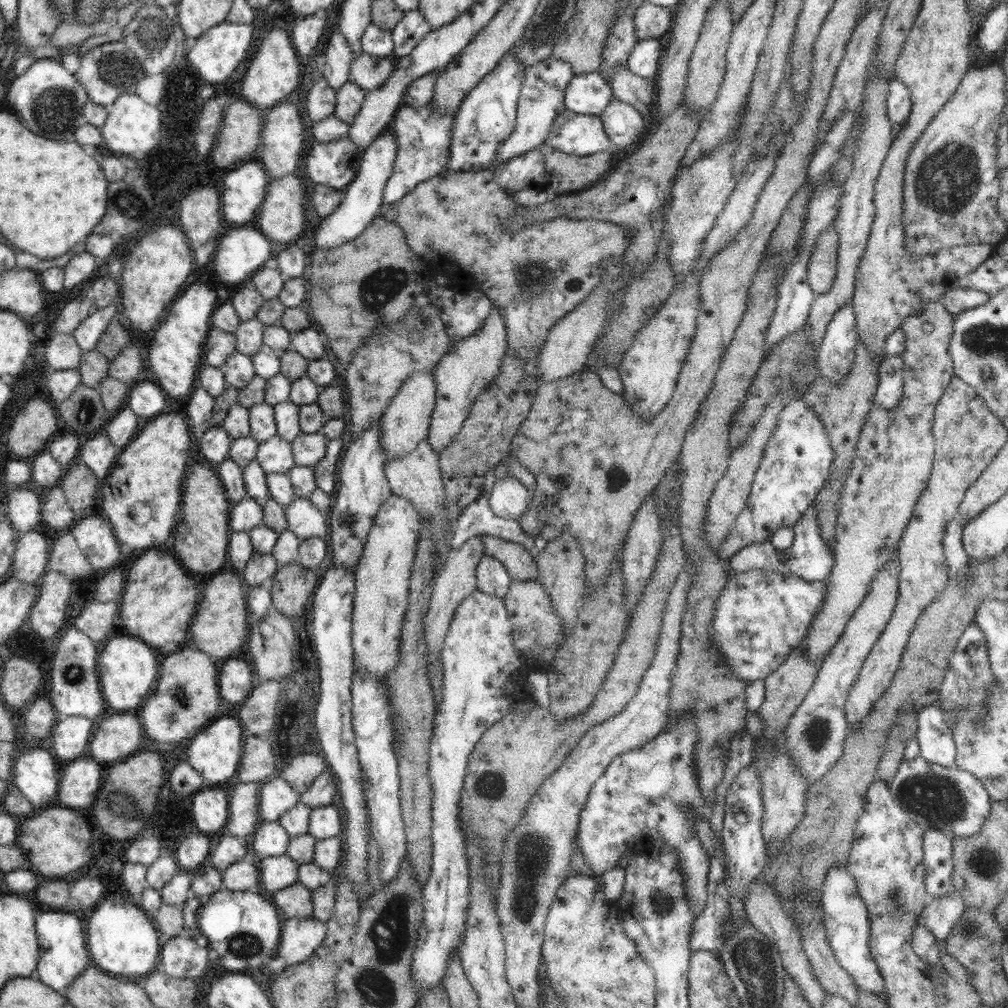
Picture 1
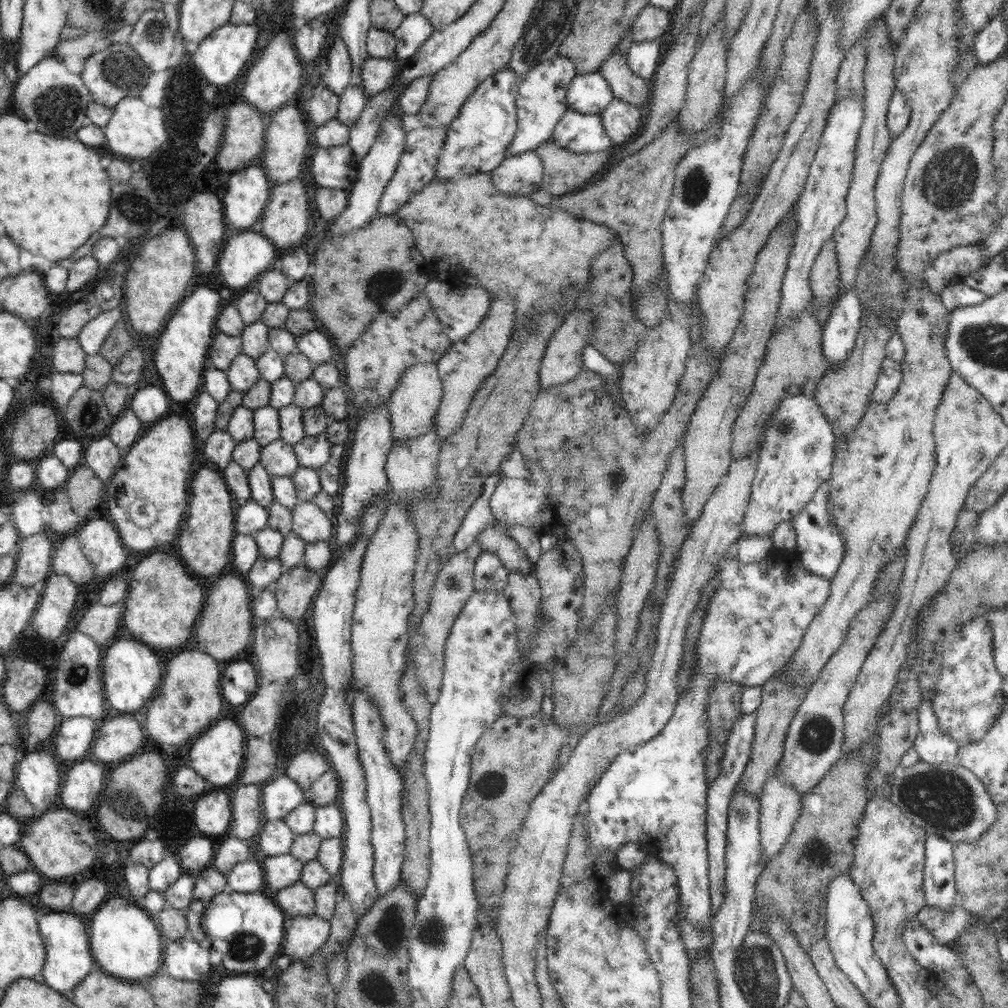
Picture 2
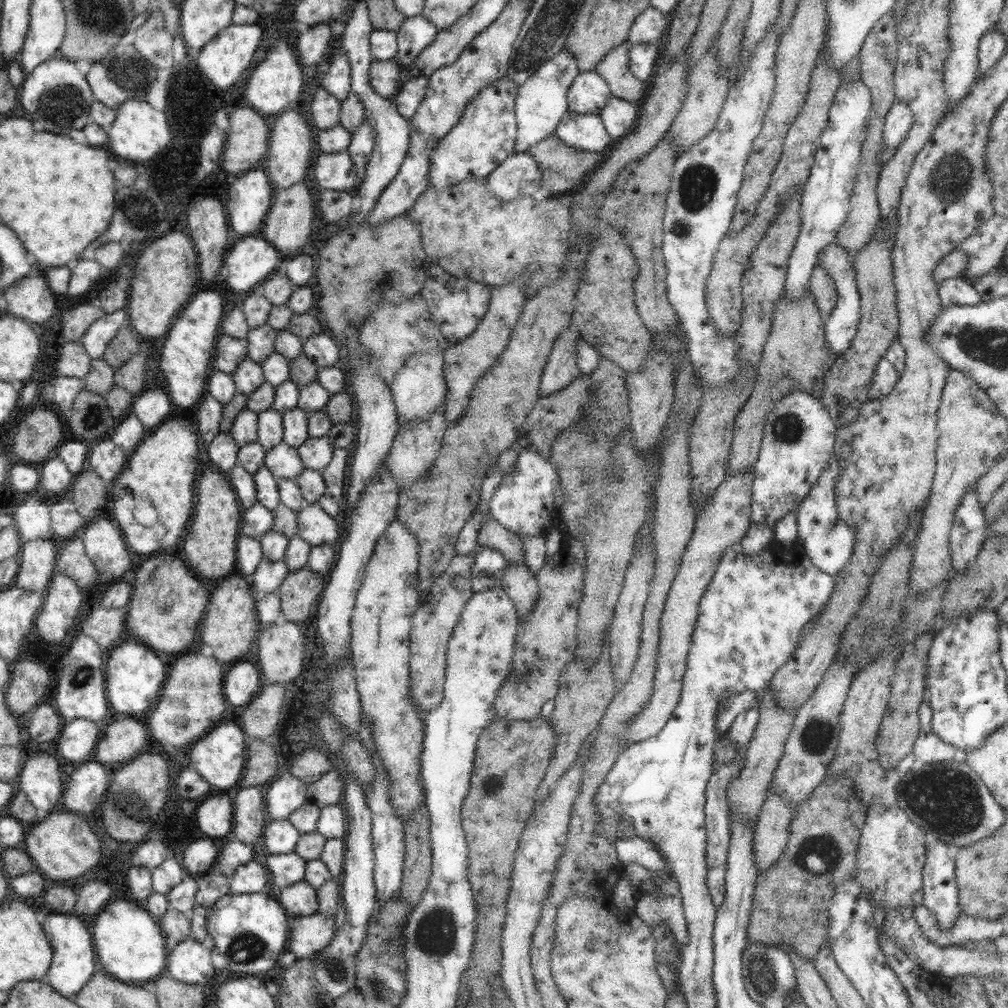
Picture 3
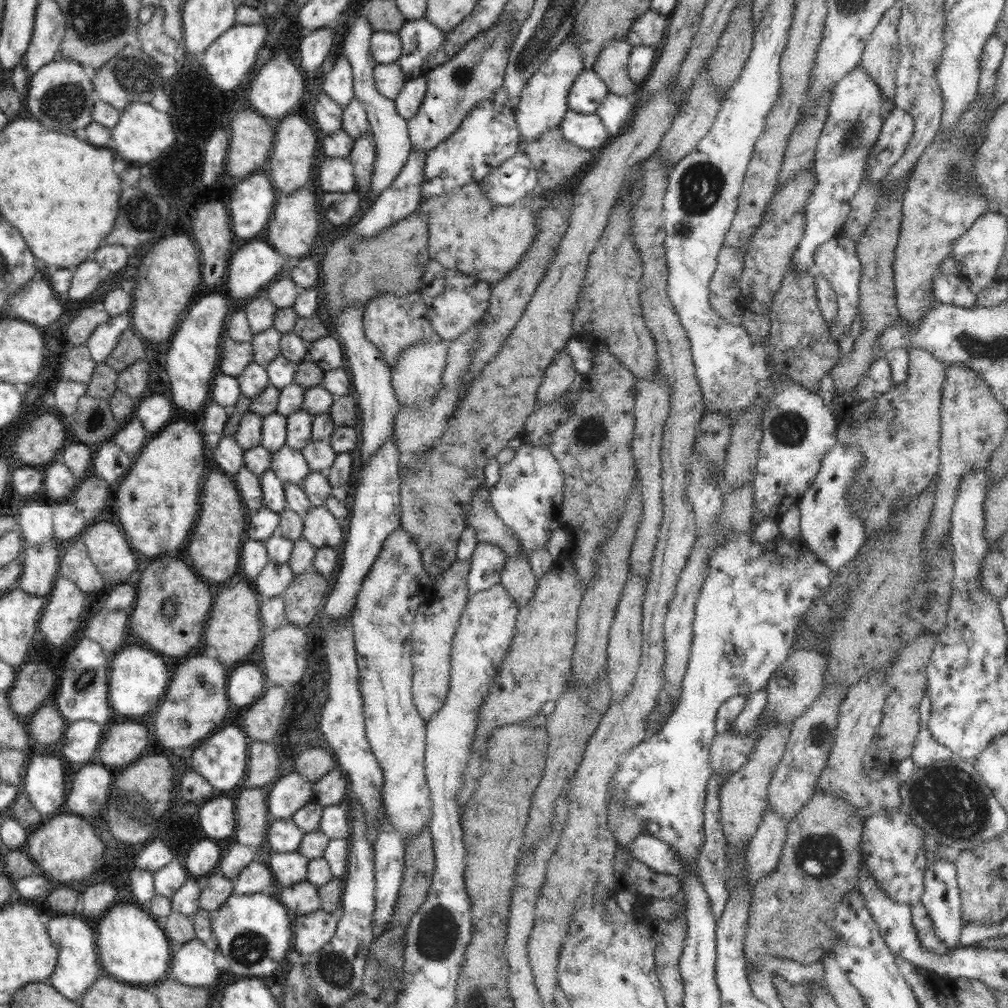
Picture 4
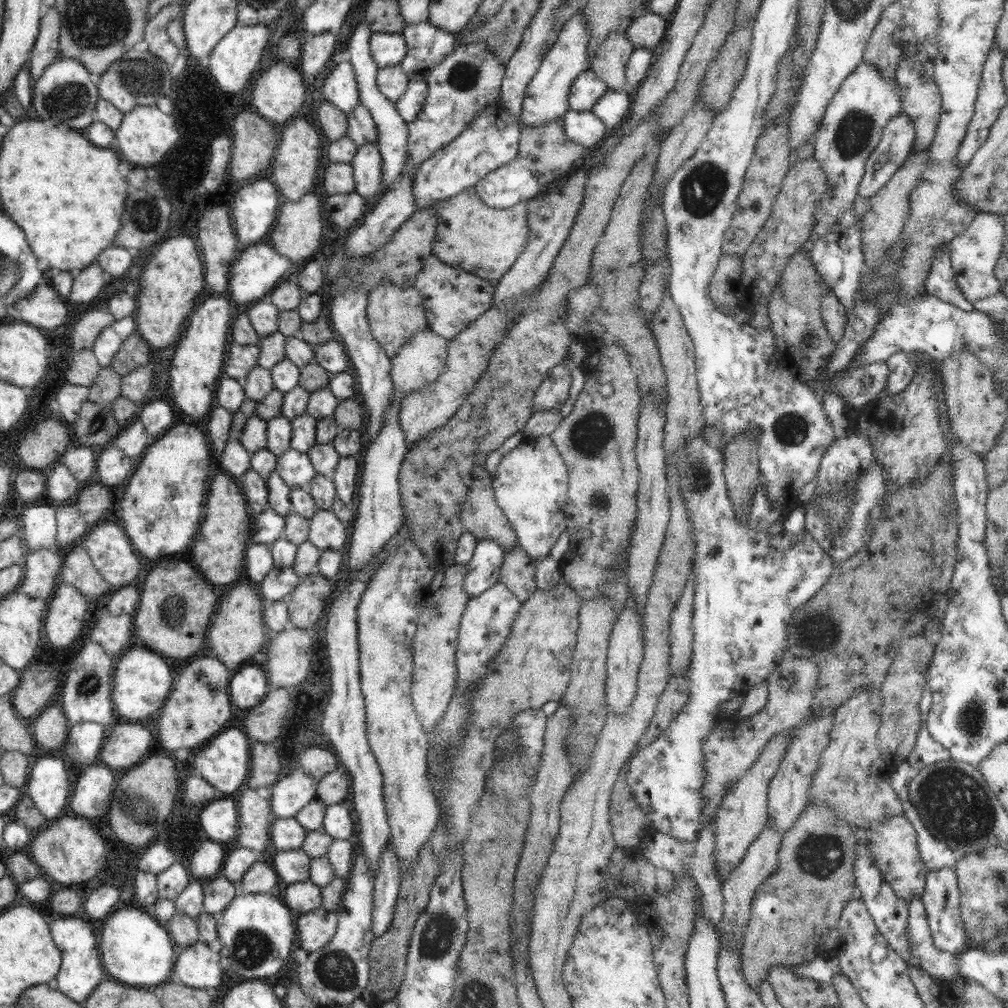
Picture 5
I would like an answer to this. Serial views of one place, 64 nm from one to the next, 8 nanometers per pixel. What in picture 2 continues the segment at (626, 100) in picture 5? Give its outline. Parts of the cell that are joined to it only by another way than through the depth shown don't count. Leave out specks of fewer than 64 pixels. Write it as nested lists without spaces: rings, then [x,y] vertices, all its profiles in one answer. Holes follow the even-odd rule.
[[[616,97],[600,114],[604,130],[616,149],[636,136],[643,117],[644,110]]]

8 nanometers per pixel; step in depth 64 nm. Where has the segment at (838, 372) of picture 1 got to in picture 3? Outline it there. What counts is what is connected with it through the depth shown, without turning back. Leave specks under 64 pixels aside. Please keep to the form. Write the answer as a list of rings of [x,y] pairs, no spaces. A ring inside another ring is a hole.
[[[832,241],[830,244],[824,246],[824,248],[820,250],[820,253],[818,253],[817,264],[822,264],[822,268],[830,274],[837,293],[836,306],[834,306],[834,310],[829,313],[829,316],[824,319],[826,343],[828,343],[830,349],[834,349],[836,353],[842,354],[850,347],[850,343],[852,343],[852,339],[856,336],[860,322],[861,296],[857,288],[855,262],[852,261],[852,257],[850,257],[850,253],[848,253],[846,247],[842,247],[842,245],[838,245],[836,241]]]

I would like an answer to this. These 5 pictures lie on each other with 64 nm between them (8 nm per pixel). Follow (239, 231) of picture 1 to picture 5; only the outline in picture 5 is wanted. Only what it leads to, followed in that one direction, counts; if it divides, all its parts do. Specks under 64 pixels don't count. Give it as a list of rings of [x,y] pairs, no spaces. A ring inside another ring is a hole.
[[[258,243],[249,246],[248,250],[238,254],[228,280],[228,298],[240,306],[248,306],[267,299],[270,292],[274,290],[274,286],[287,280],[287,276],[295,269],[295,264],[290,259],[278,254],[269,245]]]

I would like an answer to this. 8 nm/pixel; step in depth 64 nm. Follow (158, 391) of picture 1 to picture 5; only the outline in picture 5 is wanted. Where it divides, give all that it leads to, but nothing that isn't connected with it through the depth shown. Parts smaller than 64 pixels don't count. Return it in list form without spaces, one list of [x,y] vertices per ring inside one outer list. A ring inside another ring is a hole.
[[[149,399],[146,404],[141,406],[137,417],[146,427],[147,433],[155,440],[166,434],[166,430],[172,426],[174,412],[166,400]]]

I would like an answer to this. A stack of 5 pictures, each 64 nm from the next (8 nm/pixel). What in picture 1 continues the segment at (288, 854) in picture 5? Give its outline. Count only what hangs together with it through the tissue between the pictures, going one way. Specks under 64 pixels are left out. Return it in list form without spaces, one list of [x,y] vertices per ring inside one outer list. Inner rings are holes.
[[[286,853],[263,857],[258,862],[261,891],[268,896],[298,881],[298,861]]]

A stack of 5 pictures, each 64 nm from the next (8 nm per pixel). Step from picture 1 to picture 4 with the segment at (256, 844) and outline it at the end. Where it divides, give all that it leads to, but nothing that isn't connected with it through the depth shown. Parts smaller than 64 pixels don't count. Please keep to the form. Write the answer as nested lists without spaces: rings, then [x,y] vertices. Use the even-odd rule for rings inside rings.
[[[275,819],[267,827],[268,844],[277,852],[297,851],[304,832],[292,819]]]

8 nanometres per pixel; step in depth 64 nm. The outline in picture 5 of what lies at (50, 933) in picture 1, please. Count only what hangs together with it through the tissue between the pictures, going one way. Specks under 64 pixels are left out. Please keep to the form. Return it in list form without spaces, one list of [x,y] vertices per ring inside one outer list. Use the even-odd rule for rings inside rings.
[[[60,916],[60,918],[54,918],[49,924],[52,940],[62,951],[63,958],[62,967],[54,980],[53,987],[62,992],[62,995],[79,1003],[84,1003],[94,992],[94,988],[108,980],[100,958],[98,938],[82,918],[84,916]]]

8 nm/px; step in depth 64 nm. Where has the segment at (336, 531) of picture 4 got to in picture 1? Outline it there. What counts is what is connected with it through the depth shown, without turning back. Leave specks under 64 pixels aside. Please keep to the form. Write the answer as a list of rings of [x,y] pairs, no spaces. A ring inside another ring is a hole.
[[[296,498],[295,502],[285,508],[285,512],[288,531],[293,532],[299,539],[312,538],[312,536],[327,539],[328,518],[308,499]]]

